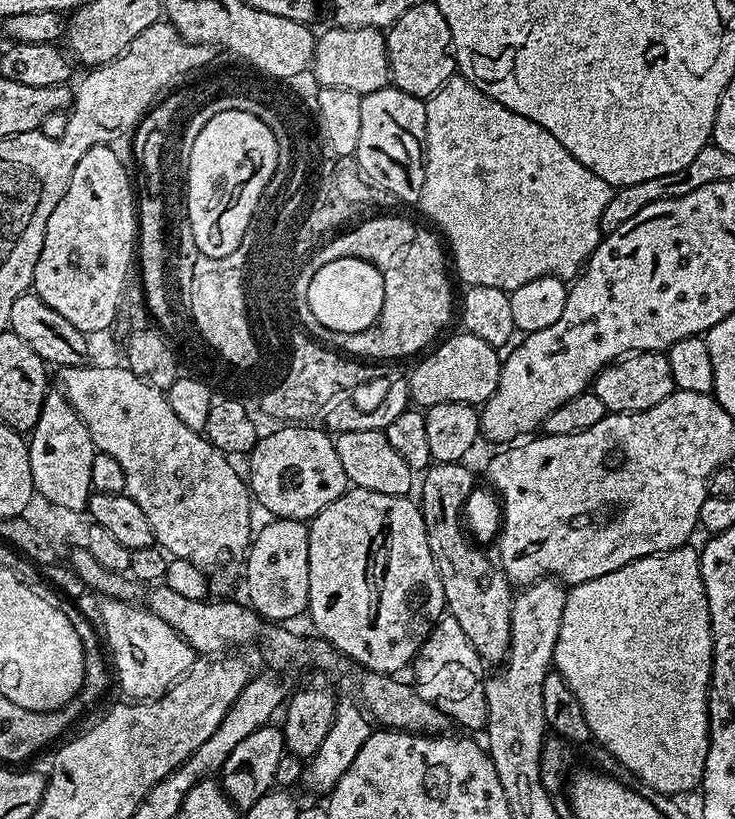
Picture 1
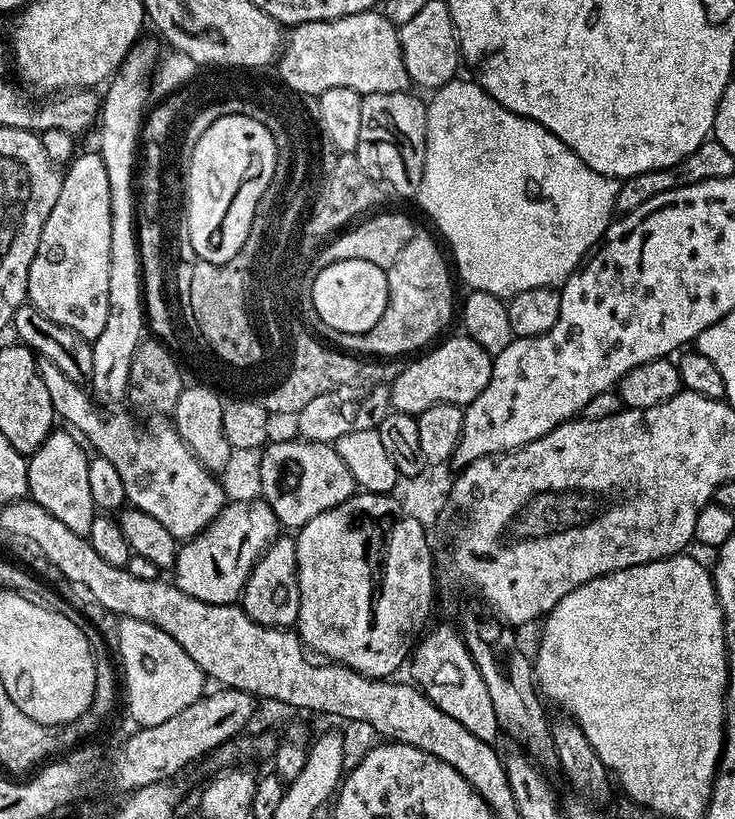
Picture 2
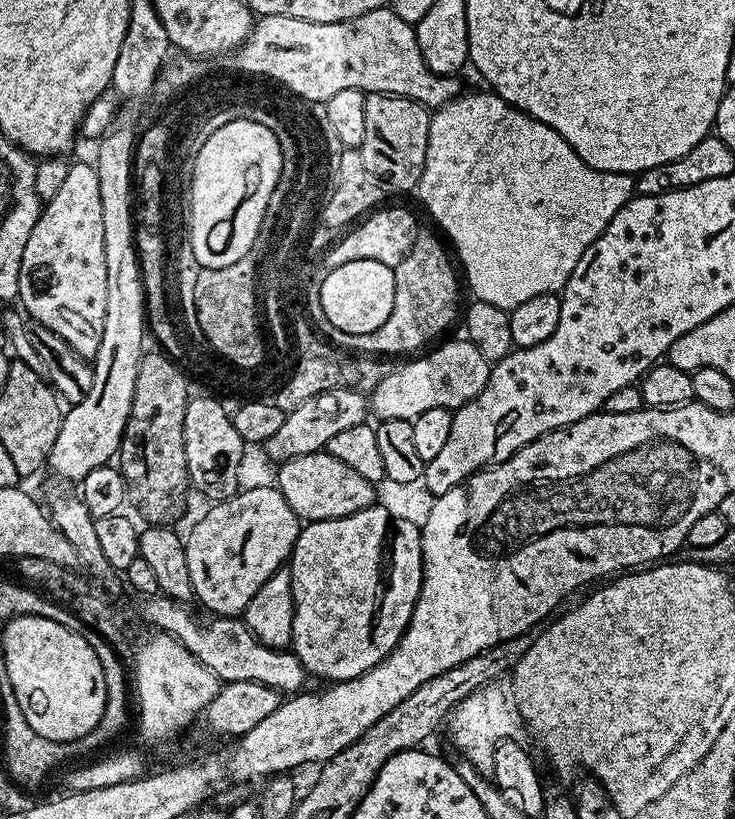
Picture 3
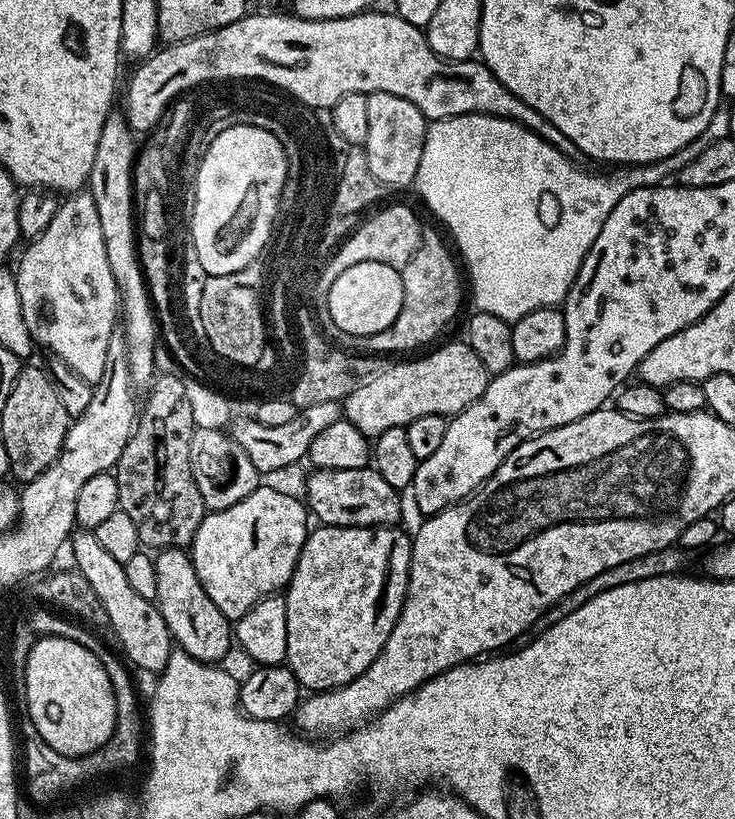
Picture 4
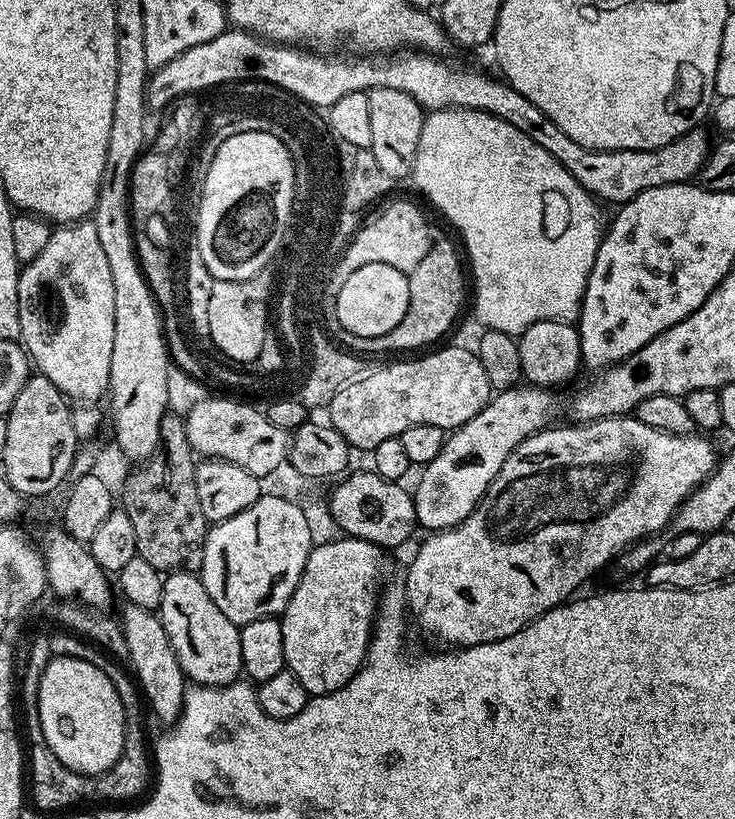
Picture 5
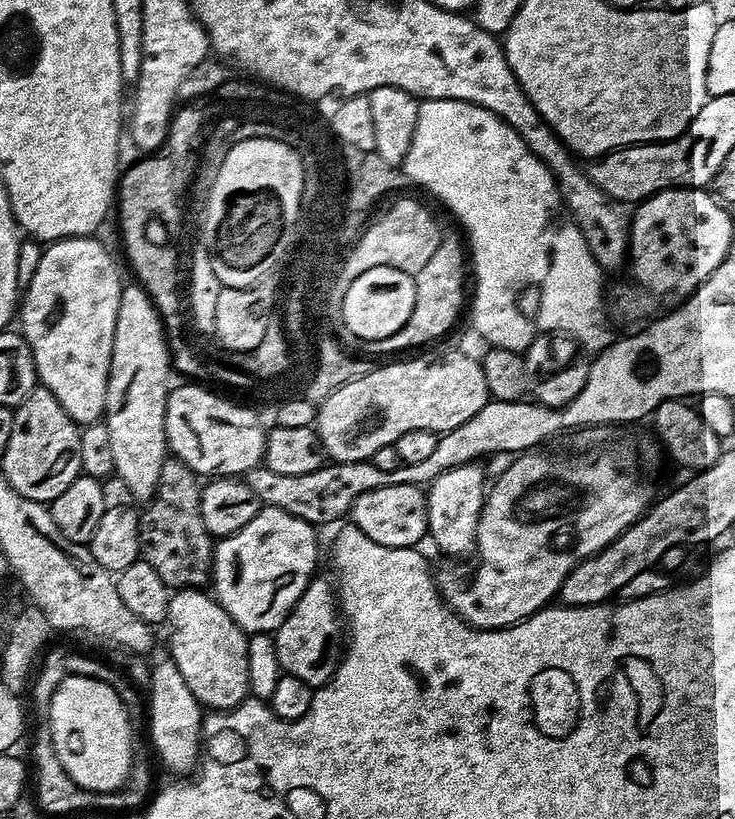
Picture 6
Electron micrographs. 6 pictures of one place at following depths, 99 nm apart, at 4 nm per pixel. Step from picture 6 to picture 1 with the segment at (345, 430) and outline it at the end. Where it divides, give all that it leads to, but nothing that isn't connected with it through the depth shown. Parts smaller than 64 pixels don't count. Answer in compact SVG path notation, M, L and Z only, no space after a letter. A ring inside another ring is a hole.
M461 331L459 335L452 336L449 340L441 339L423 357L425 360L412 373L407 373L406 379L413 405L424 410L442 402L483 406L494 394L500 377L501 353L482 342L482 338L474 338L466 331Z

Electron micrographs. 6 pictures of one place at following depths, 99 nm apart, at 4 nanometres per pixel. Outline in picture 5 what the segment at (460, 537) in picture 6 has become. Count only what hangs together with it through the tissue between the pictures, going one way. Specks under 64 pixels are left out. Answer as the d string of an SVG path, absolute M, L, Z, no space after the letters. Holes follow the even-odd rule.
M517 386L497 391L488 405L470 422L455 429L445 439L434 462L423 465L420 481L412 492L416 522L429 533L444 532L462 523L478 506L490 482L502 470L502 462L528 436L549 427L552 407L556 404L555 391L535 386Z

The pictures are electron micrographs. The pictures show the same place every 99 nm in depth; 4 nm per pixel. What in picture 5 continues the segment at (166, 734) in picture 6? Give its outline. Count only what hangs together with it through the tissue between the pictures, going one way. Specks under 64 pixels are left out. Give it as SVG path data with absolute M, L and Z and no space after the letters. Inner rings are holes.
M125 603L123 607L124 613L119 613L118 619L121 628L124 629L128 647L126 660L127 663L132 663L131 671L134 673L135 683L143 699L152 703L153 714L165 724L164 726L171 726L175 724L184 708L186 691L186 677L174 654L174 646L170 646L170 638L166 638L166 630L156 612L130 603Z

